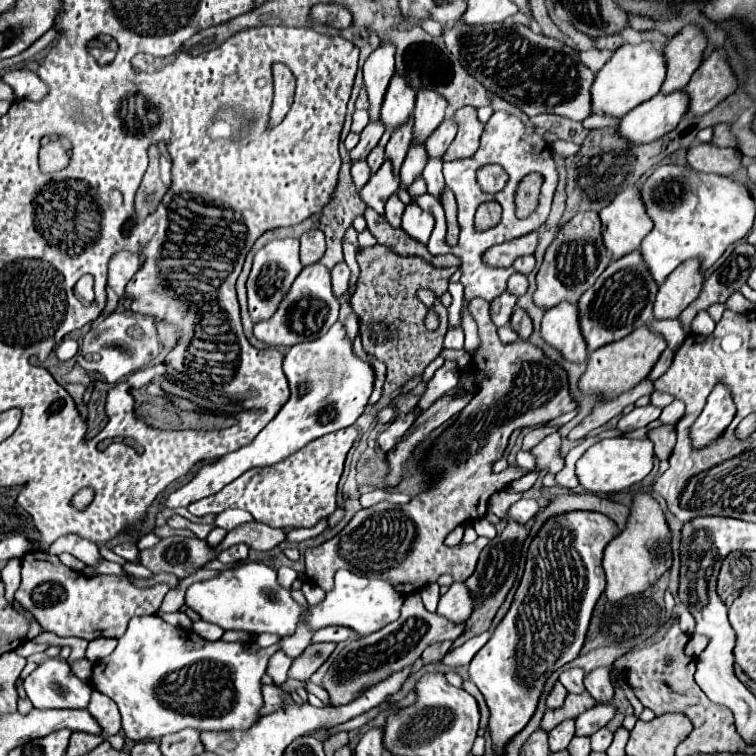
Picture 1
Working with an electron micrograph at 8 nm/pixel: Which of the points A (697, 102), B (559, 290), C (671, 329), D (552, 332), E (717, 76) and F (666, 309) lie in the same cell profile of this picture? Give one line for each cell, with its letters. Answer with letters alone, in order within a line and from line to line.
A E
B
C
D
F

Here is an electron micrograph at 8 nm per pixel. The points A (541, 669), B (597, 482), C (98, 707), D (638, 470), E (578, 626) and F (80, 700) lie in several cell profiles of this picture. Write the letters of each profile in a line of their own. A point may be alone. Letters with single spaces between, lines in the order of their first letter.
A E
B D
C
F

